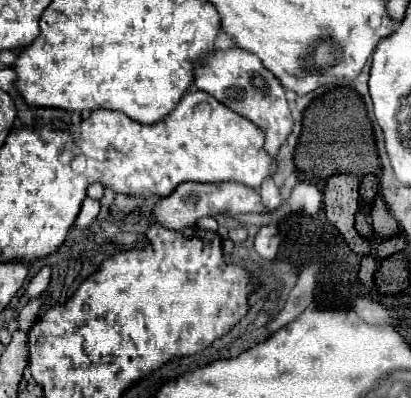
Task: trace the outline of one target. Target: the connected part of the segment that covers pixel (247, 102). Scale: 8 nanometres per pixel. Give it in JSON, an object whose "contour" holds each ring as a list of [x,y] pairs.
{"contour":[[[228,48],[228,50],[214,50],[204,60],[198,62],[194,68],[194,86],[196,90],[202,90],[210,96],[214,96],[218,102],[234,110],[236,114],[244,116],[246,120],[254,122],[258,128],[266,132],[266,150],[268,154],[276,156],[282,142],[292,132],[294,120],[292,112],[286,102],[286,90],[278,82],[274,74],[270,74],[254,54],[242,50],[242,48]]]}

